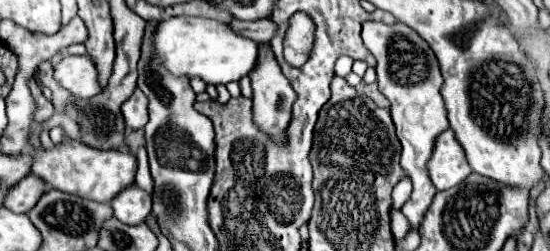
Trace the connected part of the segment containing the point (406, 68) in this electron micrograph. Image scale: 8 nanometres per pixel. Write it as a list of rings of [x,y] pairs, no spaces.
[[[364,22],[362,24],[362,40],[364,46],[376,58],[376,74],[378,74],[378,88],[390,100],[390,114],[396,124],[396,134],[402,144],[402,168],[410,174],[414,184],[410,200],[404,204],[402,214],[406,216],[412,230],[418,230],[430,202],[436,194],[434,184],[430,182],[428,174],[428,160],[434,150],[436,136],[444,132],[448,124],[444,100],[440,88],[444,78],[440,74],[438,60],[430,50],[428,42],[414,30],[410,30],[402,22],[384,24],[384,22]]]

